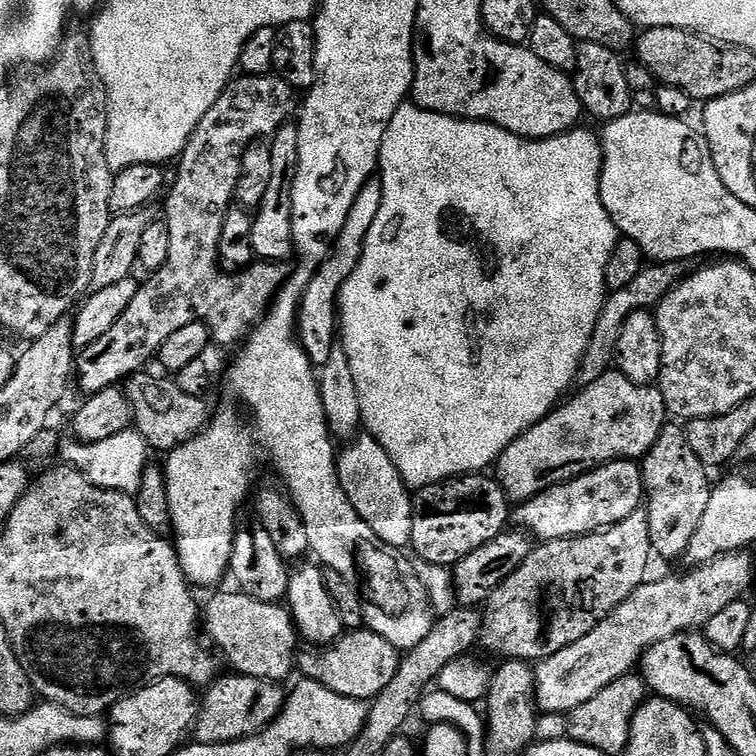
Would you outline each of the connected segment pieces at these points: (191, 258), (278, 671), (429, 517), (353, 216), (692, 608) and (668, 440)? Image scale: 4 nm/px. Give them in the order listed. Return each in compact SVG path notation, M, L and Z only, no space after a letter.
M269 74L267 76L245 76L237 75L226 87L222 90L222 94L218 98L218 102L214 102L214 106L210 106L210 110L206 110L206 114L198 122L198 126L192 131L192 136L188 139L188 144L184 151L178 157L178 165L180 164L180 173L176 176L176 181L171 181L170 187L167 189L166 197L168 201L164 204L164 212L162 218L170 226L170 255L166 257L166 263L162 265L157 272L151 273L147 277L148 281L145 284L141 283L134 294L134 302L130 302L130 306L126 310L126 314L122 314L122 318L118 318L118 322L114 322L114 326L110 326L110 330L106 330L106 334L102 334L102 338L98 338L98 342L90 342L90 346L79 349L78 355L74 360L74 376L78 381L80 379L80 388L84 394L93 392L101 392L107 388L114 388L123 385L129 376L136 375L137 372L143 372L149 366L148 363L153 363L154 357L159 353L162 342L166 342L166 338L170 338L170 334L175 334L176 331L182 330L182 326L190 326L197 322L207 326L209 332L212 333L212 339L217 345L229 346L228 344L239 345L241 341L247 337L248 333L260 323L265 312L272 306L273 300L276 299L277 292L284 287L284 284L289 278L290 268L284 262L256 262L247 270L237 271L235 274L226 274L225 269L220 263L220 239L222 238L222 222L224 215L229 208L233 207L234 197L236 195L236 187L238 186L238 174L242 166L242 154L251 144L263 141L265 138L275 136L280 127L289 123L297 115L298 112L298 92L288 85L280 76Z
M239 590L220 592L202 608L202 624L212 635L211 643L226 661L233 673L262 678L263 680L287 681L298 660L298 633L292 614L283 603L267 604L258 598L245 596Z
M469 474L466 476L453 476L450 480L443 480L441 484L431 484L419 489L415 493L413 504L413 536L411 551L417 552L420 560L431 564L455 566L459 560L466 558L478 546L486 546L510 524L510 501L502 486L495 478L488 474Z
M373 178L366 182L366 186L362 186L358 198L354 198L354 206L350 206L350 214L346 214L346 222L342 226L342 234L338 234L336 241L330 245L328 257L316 269L316 273L312 275L304 291L304 295L301 297L300 307L298 309L298 339L308 352L308 356L312 359L313 365L319 366L330 362L330 354L338 346L337 318L340 291L346 282L346 278L350 278L350 274L354 274L354 270L362 258L362 250L366 246L366 234L370 234L370 226L374 226L374 218L378 218L378 210L381 206L382 186L380 185L379 179Z
M748 550L731 552L712 564L693 567L684 577L649 579L640 584L586 638L578 638L574 646L566 646L566 650L558 650L558 654L535 665L537 709L541 713L573 712L582 702L594 698L598 690L606 690L610 682L629 675L635 669L632 667L643 661L644 653L658 642L674 638L679 632L703 629L726 606L741 599L751 586L752 554Z
M668 422L658 442L642 458L642 471L653 553L664 560L679 561L690 546L710 502L714 484L708 481L709 469L704 467L698 454L694 454L684 428L679 423Z

